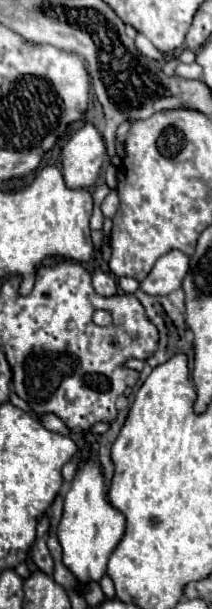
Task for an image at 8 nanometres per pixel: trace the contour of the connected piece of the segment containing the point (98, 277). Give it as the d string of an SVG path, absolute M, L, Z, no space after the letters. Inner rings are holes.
M96 271L92 275L92 283L94 283L94 289L98 295L102 297L114 297L118 293L118 283L116 283L116 277L112 275L106 275L102 271Z

